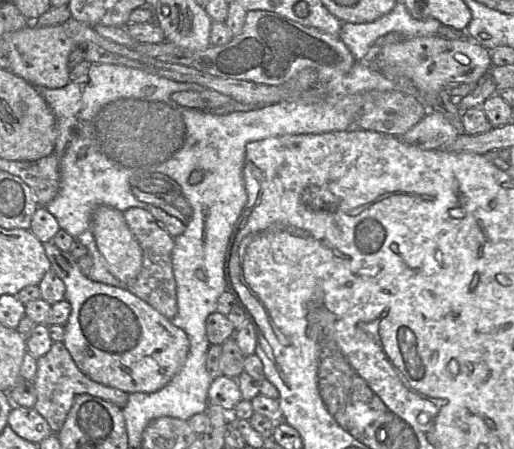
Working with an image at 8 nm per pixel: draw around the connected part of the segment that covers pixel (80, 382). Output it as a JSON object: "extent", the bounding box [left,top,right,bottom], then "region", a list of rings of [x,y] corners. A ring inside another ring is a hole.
{"extent":[33,342,129,433],"region":[[[53,342],[49,352],[37,359],[37,374],[33,381],[37,394],[34,409],[48,422],[53,433],[58,433],[79,394],[89,394],[121,408],[127,404],[129,394],[117,388],[100,384],[86,376],[77,366],[63,342]]]}

